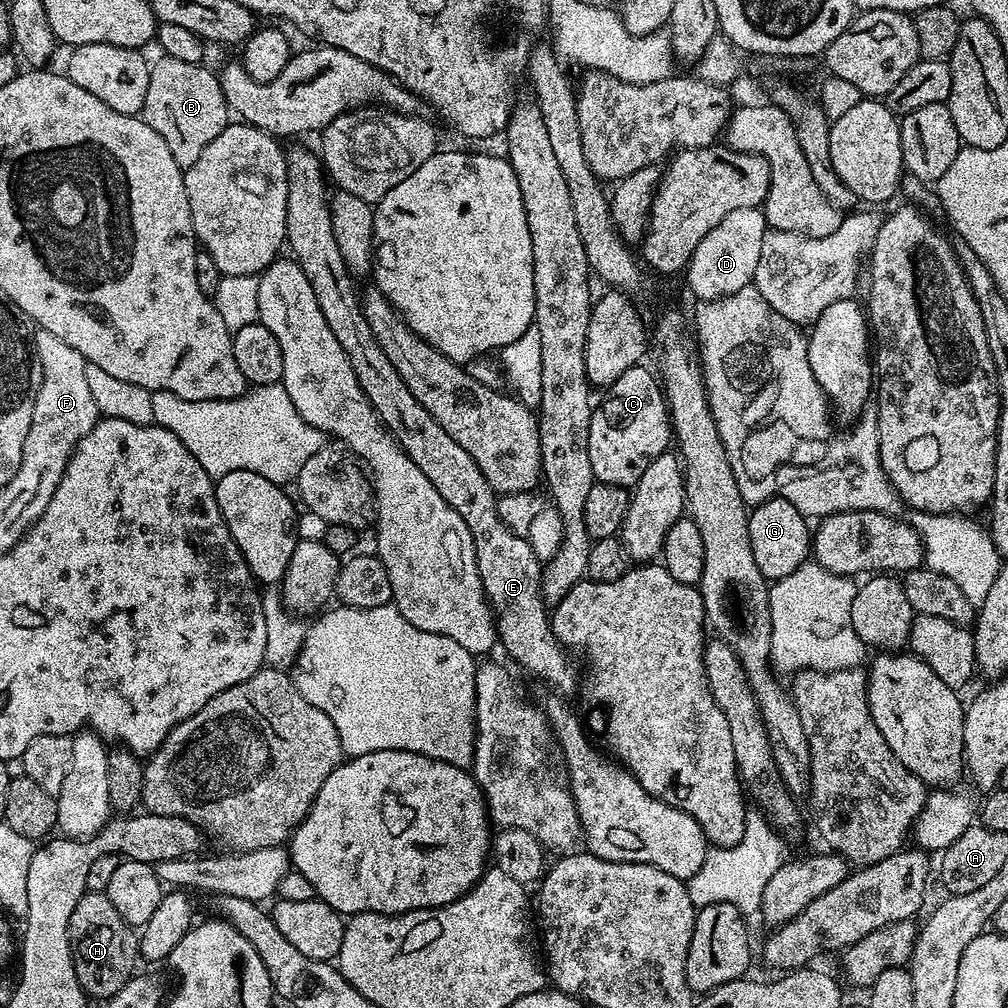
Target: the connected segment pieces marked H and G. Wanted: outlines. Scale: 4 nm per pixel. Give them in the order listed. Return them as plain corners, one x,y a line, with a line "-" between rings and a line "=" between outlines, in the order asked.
85,892
74,906
74,914
70,914
68,933
74,974
78,974
78,982
89,997
97,996
101,1002
107,1002
126,982
130,982
132,976
137,975
136,960
141,959
140,937
137,929
114,910
114,902
110,902
107,894
=
771,496
749,511
750,550
754,550
754,562
765,580
775,582
786,578
786,574
794,574
809,559
813,533
804,520
807,520
805,513
790,506
781,496

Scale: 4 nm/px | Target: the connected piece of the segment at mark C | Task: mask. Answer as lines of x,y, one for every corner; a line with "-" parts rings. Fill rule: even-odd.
644,367
626,370
615,380
607,389
608,397
595,405
590,418
590,466
601,484
631,489
646,466
669,451
673,443
672,417
668,415
664,389
657,373

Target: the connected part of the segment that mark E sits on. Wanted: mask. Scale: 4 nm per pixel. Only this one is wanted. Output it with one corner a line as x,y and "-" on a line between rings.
296,148
293,152
289,151
287,157
287,247
292,247
291,255
314,289
318,306
322,306
322,318
326,318
326,326
334,330
338,346
342,346
350,358
350,366
372,403
372,409
380,417
380,423
404,449
414,466
430,478
434,490
438,490
449,506
462,514
462,522
466,522
474,538
478,574
482,578
488,605
496,617
499,647
504,647
530,675
545,680
552,687
549,689
560,694
569,694
575,688
577,691
576,668
568,658
567,649
552,632
550,612
541,594
542,562
534,554
527,536
510,531
506,522
502,522
496,512
497,493
492,491
490,482
482,478
478,462
474,462
474,458
470,458
470,454
466,454
466,450
462,450
462,446
458,446
458,442
454,442
454,438
450,438
450,434
434,422
418,398
414,398
414,394
404,387
398,370
390,366
390,358
382,354
382,346
378,346
364,317
358,288
356,292
352,285
355,284
354,277
346,270
346,262
342,262
342,254
334,238
330,218
330,184
319,155
315,151

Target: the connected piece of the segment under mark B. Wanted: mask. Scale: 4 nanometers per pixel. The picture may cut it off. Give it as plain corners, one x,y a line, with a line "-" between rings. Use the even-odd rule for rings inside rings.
165,55
159,59
148,69
150,82
146,86
142,118
166,141
170,154
174,154
174,162
180,168
189,168
229,124
230,109
215,71
204,68
203,63
178,62
178,58

